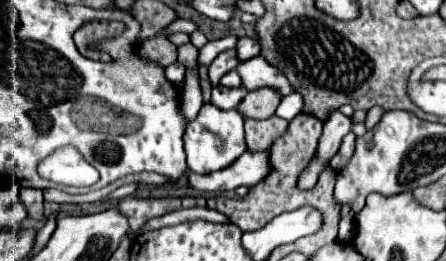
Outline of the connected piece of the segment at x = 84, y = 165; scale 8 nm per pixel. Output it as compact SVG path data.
M72 146L50 153L37 172L42 178L67 186L88 187L98 181L98 171Z

